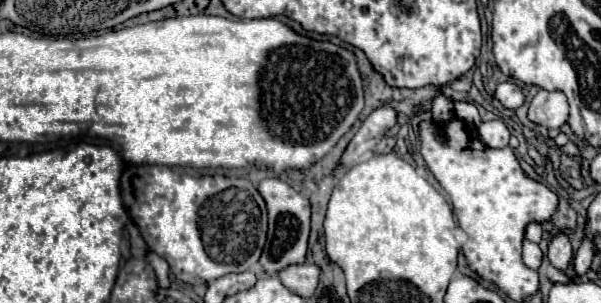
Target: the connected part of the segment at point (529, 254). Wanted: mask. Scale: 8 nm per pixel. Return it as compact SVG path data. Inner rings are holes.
M523 241L523 261L527 265L541 265L541 249L537 243L531 243L531 241Z

